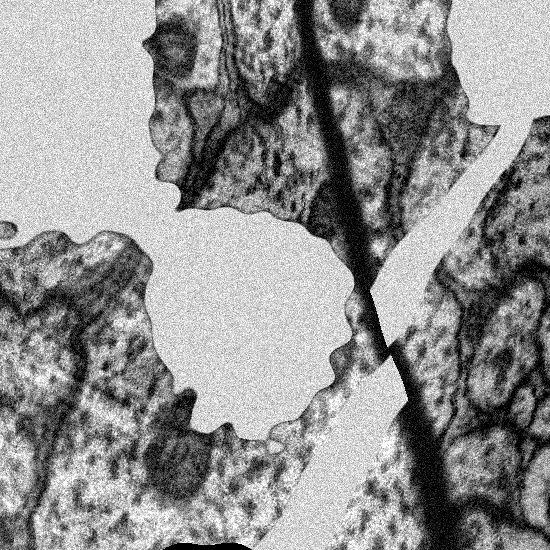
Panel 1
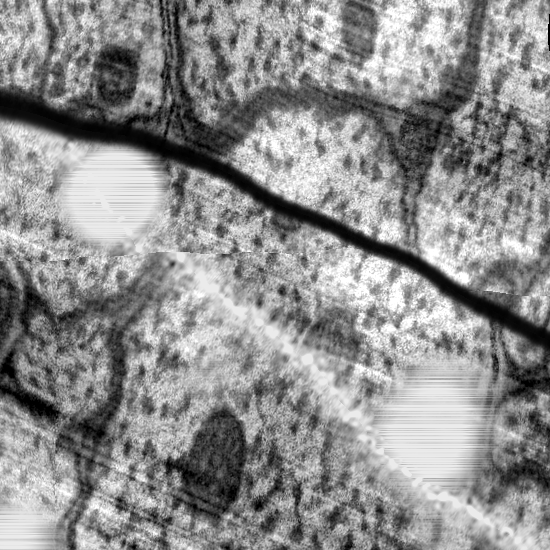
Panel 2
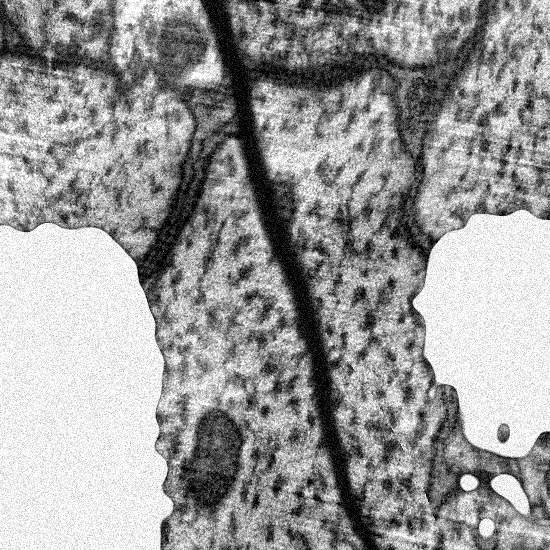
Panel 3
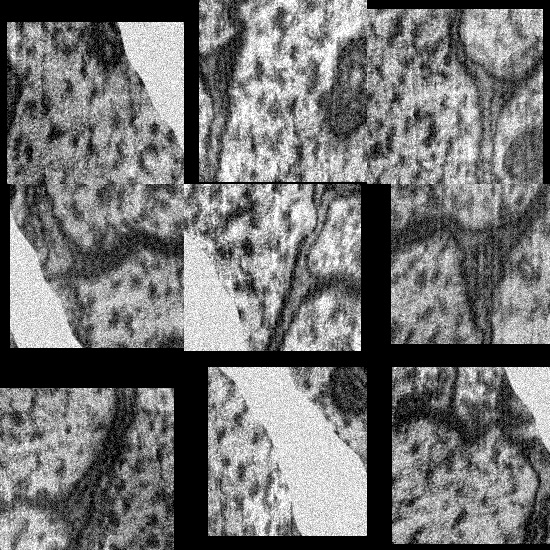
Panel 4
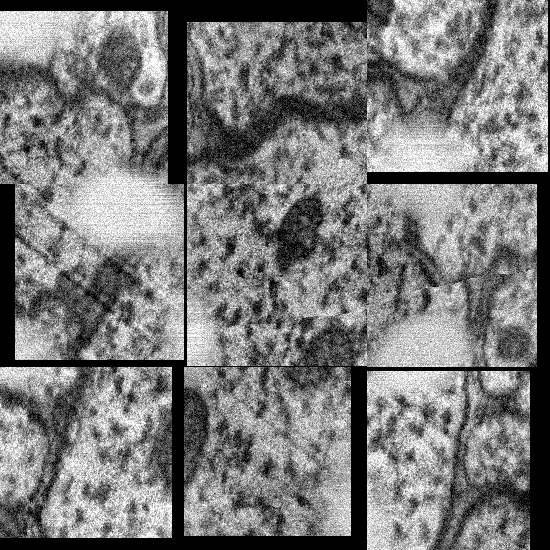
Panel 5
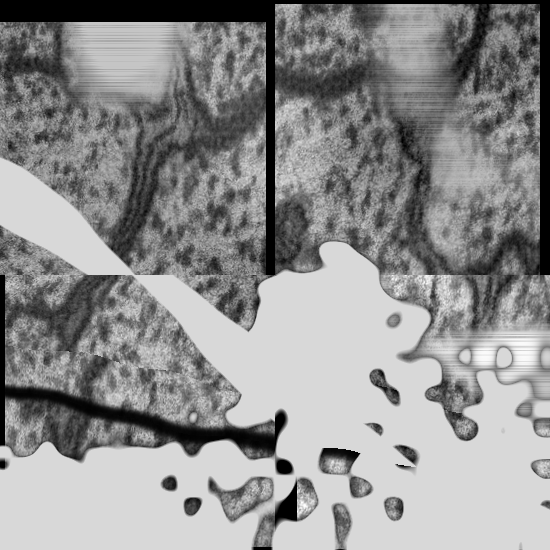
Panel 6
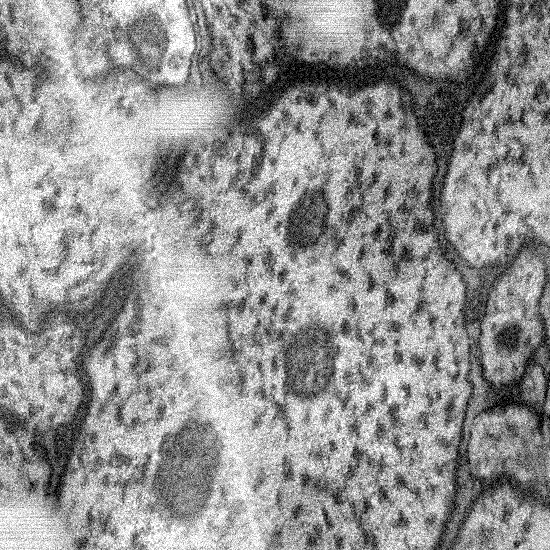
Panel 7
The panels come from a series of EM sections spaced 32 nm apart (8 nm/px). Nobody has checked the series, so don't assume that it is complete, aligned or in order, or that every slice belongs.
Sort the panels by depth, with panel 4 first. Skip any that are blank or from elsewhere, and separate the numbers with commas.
4, 3, 6, 5, 7, 1, 2

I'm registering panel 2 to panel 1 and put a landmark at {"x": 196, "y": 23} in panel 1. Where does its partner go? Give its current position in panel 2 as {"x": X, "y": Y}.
{"x": 138, "y": 43}

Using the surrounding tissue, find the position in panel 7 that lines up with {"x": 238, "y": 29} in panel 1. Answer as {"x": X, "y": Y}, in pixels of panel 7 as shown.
{"x": 215, "y": 30}

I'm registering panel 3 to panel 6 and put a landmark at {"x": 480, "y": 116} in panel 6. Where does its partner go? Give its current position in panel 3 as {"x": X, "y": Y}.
{"x": 480, "y": 107}

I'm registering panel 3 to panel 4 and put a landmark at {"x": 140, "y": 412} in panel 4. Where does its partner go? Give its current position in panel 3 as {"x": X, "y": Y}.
{"x": 195, "y": 211}

